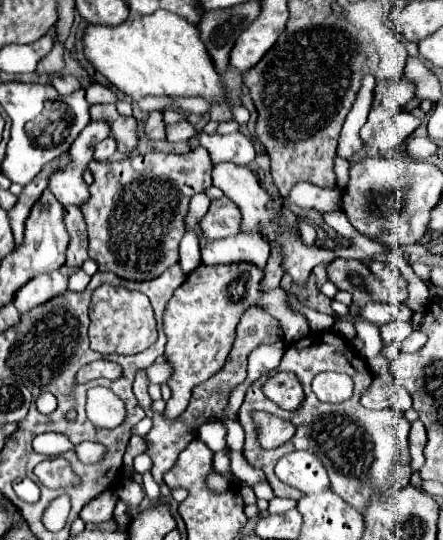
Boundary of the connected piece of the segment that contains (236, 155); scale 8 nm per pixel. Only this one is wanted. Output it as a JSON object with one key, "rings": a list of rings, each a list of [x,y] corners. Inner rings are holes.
{"rings":[[[192,128],[192,138],[198,138],[198,142],[202,146],[208,148],[212,162],[234,162],[234,164],[250,164],[256,156],[252,142],[236,132],[236,134],[228,134],[228,136],[220,136],[220,134],[206,134],[206,132],[198,132],[196,128]]]}

